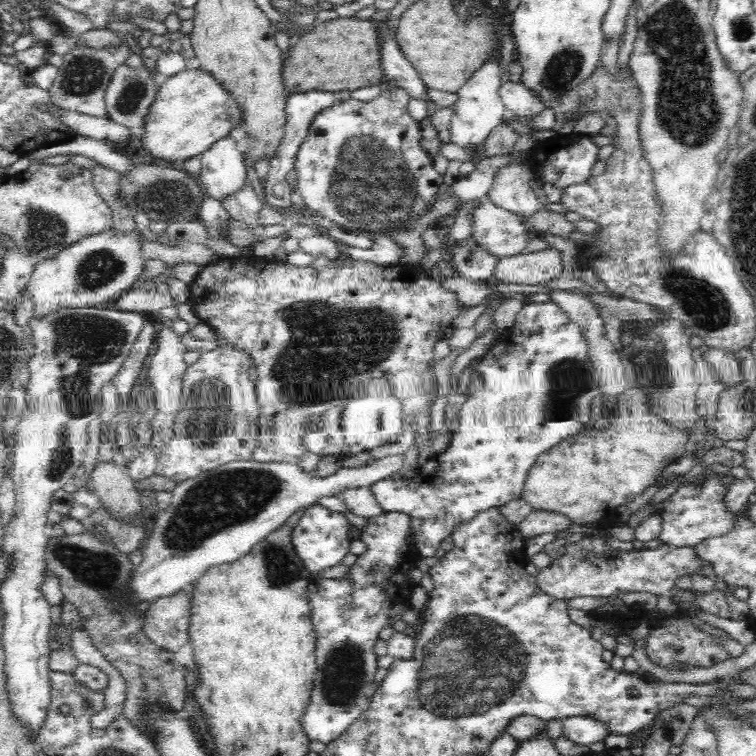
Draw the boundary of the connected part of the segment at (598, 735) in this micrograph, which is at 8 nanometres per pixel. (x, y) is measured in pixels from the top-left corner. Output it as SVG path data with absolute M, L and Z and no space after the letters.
M571 716L562 722L563 734L574 744L590 746L594 742L602 742L607 738L607 728L596 724L594 719L584 716Z

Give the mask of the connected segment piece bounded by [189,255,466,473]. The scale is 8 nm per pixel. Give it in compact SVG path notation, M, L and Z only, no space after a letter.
M254 255L250 258L238 256L236 258L222 259L217 263L206 265L198 272L194 280L190 282L189 304L192 312L200 321L210 325L218 334L219 338L226 338L230 344L233 344L238 350L245 352L256 366L256 396L258 404L261 405L260 428L257 438L257 448L252 459L254 461L289 461L302 466L306 473L316 471L318 463L322 460L319 455L310 453L310 450L304 447L304 438L306 433L311 433L317 429L317 420L327 410L337 407L342 400L344 388L350 390L354 386L362 388L364 382L370 378L385 378L390 383L391 390L398 400L402 401L403 406L403 426L412 429L415 433L415 443L428 441L429 429L431 428L430 413L434 400L430 397L435 392L435 375L432 371L432 356L434 344L444 338L444 331L451 326L452 320L462 312L466 305L457 299L457 293L452 288L442 288L436 277L429 276L427 271L420 265L395 265L381 266L372 262L348 260L348 262L339 262L338 258L330 261L328 266L320 272L316 272L310 266L298 267L289 262L276 262L270 260L260 260Z

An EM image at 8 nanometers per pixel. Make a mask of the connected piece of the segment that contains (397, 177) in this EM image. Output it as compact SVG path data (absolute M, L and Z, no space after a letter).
M390 84L390 90L382 90L380 96L374 98L371 102L361 102L360 100L354 100L354 98L338 100L331 110L322 111L314 118L305 141L300 145L294 165L297 172L296 189L301 193L304 202L311 210L321 214L321 216L331 221L333 225L351 232L385 232L390 234L400 231L404 224L410 223L416 216L424 214L431 208L444 186L443 174L434 168L433 157L425 150L425 145L422 143L424 136L421 134L420 122L410 116L408 104L411 99L409 92L402 88L401 85Z

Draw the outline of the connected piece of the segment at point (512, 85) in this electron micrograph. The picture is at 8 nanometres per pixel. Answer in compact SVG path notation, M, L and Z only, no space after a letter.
M508 80L504 84L500 84L498 94L507 113L520 120L530 120L546 109L546 105L540 100L536 100L535 96L530 94L528 87L524 87L524 83L520 81L511 82Z

